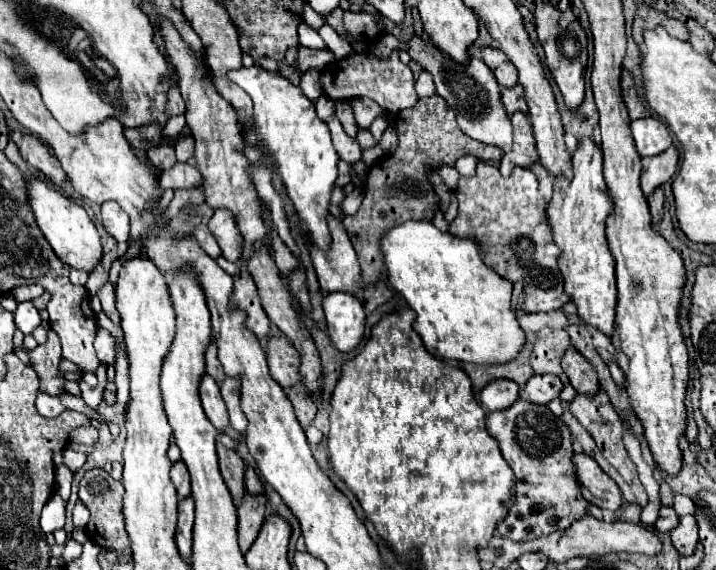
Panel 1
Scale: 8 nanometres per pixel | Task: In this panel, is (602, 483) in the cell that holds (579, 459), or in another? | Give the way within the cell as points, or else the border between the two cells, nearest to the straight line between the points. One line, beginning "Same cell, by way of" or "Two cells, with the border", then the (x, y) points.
Same cell, by way of (587, 474)

